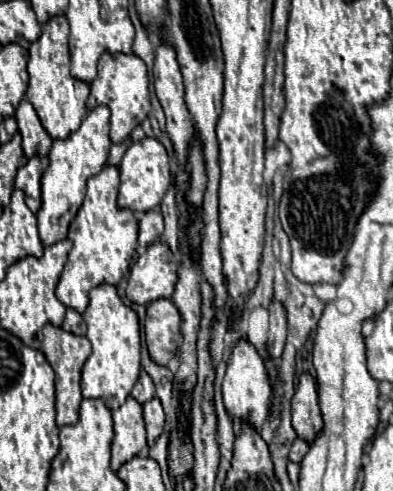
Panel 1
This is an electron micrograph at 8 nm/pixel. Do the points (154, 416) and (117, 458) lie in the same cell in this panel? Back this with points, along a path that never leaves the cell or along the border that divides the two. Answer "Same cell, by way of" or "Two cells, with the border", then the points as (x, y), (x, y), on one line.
Two cells, with the border (142, 406), (146, 425), (146, 440), (148, 443), (148, 448)

